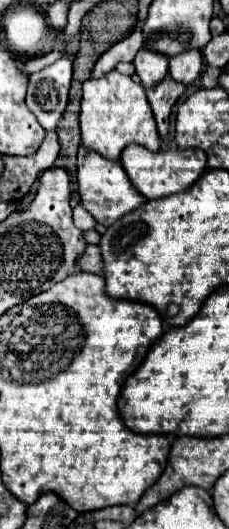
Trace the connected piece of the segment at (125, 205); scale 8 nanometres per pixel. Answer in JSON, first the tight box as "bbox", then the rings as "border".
{"bbox":[77,144,147,226],"border":[[[83,144],[79,146],[77,154],[77,186],[81,206],[103,226],[111,226],[113,222],[117,222],[117,218],[125,216],[127,212],[133,212],[137,206],[143,206],[147,202],[147,198],[143,198],[143,194],[133,188],[119,160],[107,160]]]}

